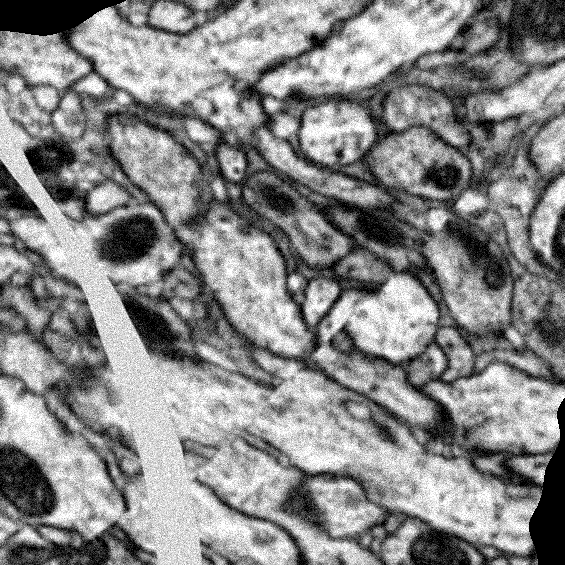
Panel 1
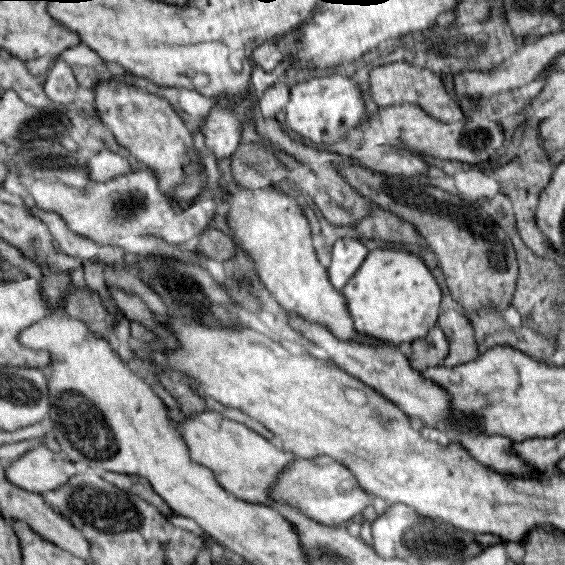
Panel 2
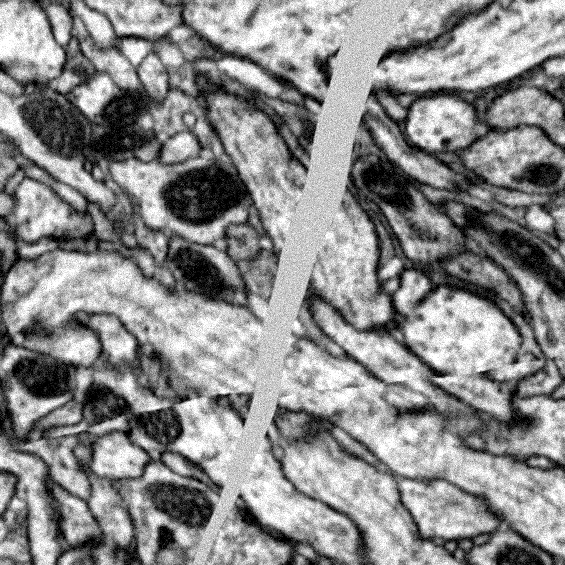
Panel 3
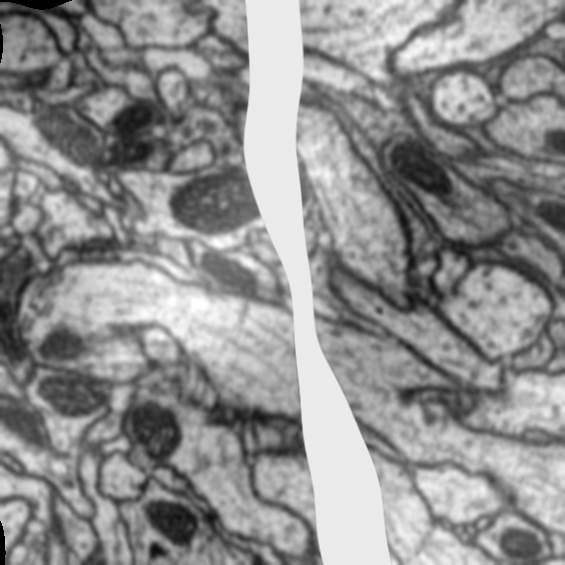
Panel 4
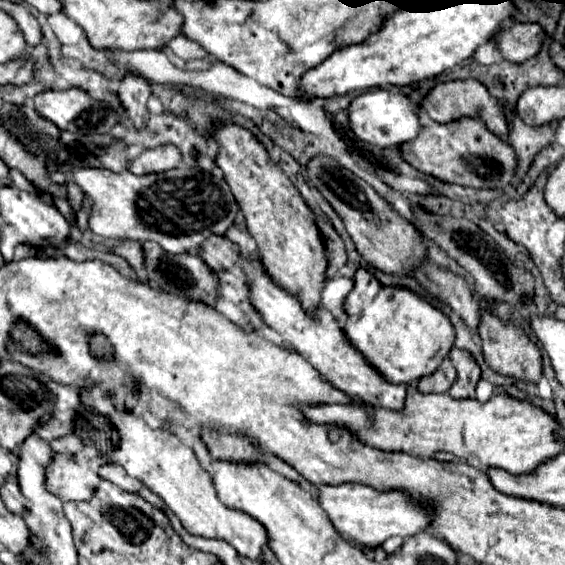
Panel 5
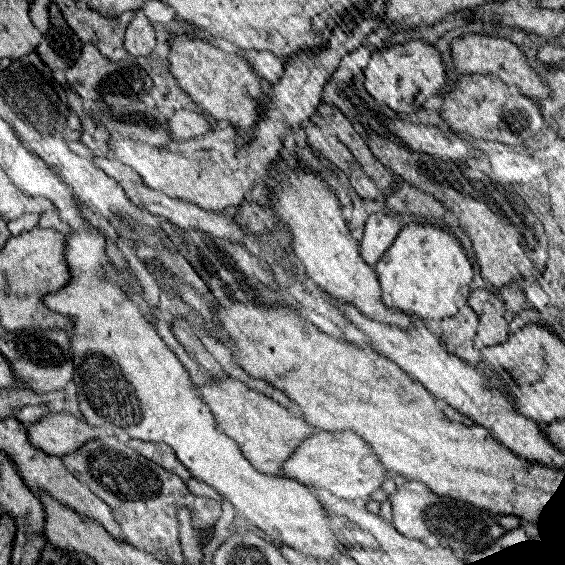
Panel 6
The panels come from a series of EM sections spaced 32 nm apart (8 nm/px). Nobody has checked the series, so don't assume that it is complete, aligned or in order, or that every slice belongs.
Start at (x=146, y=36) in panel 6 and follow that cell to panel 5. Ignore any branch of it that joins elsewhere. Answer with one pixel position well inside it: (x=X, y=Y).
(x=134, y=92)

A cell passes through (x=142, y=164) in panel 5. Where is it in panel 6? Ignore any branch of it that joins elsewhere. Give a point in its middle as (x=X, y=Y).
(x=185, y=124)

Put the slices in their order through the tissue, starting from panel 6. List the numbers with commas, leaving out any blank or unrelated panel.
6, 2, 1, 3, 4, 5

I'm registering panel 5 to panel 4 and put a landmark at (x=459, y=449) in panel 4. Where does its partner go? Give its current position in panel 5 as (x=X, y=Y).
(x=366, y=469)

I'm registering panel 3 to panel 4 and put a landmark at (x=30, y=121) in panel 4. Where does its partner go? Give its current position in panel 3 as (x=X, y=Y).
(x=17, y=109)

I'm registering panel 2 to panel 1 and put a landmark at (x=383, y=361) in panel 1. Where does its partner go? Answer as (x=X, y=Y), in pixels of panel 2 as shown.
(x=382, y=346)

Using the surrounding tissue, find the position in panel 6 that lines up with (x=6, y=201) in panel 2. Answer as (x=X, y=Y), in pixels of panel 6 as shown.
(x=80, y=155)

